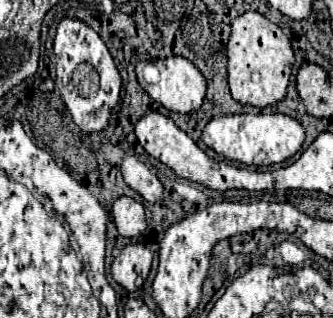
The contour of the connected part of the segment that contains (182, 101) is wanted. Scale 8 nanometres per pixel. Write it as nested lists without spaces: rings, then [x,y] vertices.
[[[169,57],[169,59],[159,59],[155,63],[139,63],[137,65],[137,79],[139,85],[147,91],[147,95],[157,101],[159,105],[163,105],[165,109],[173,111],[173,113],[191,113],[197,111],[205,99],[205,91],[207,91],[207,81],[201,75],[201,71],[185,57]]]

